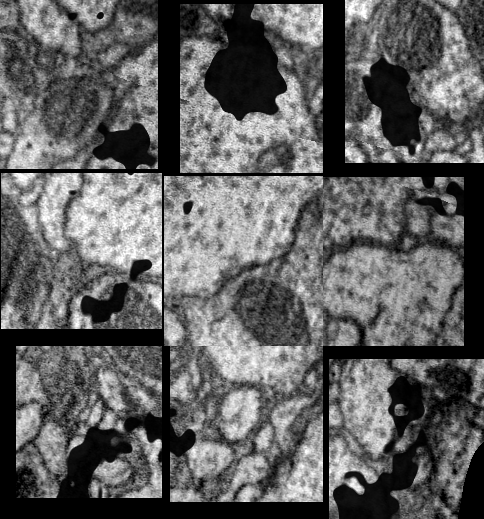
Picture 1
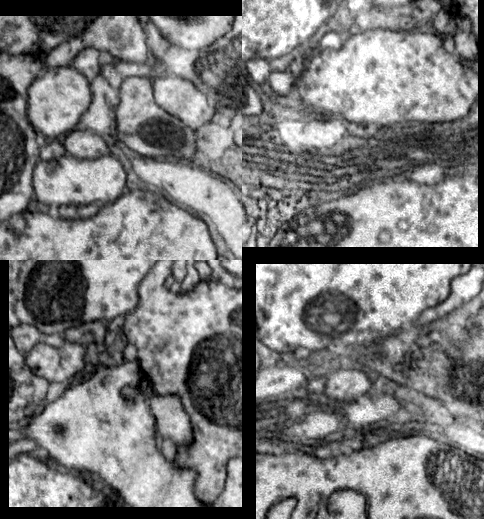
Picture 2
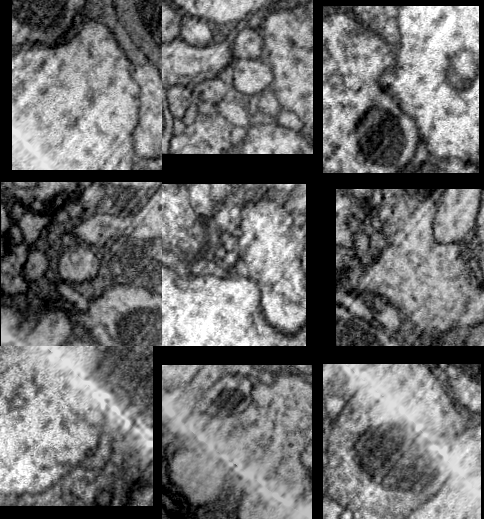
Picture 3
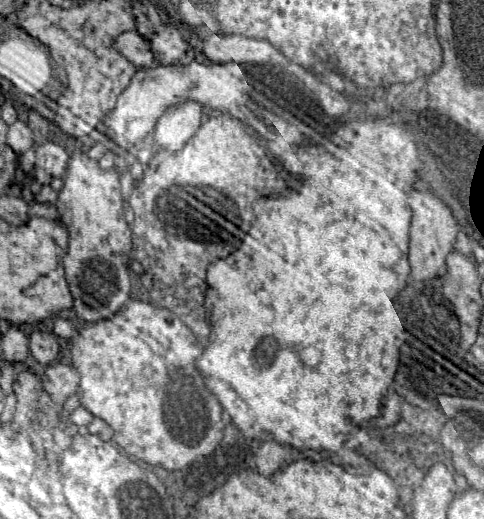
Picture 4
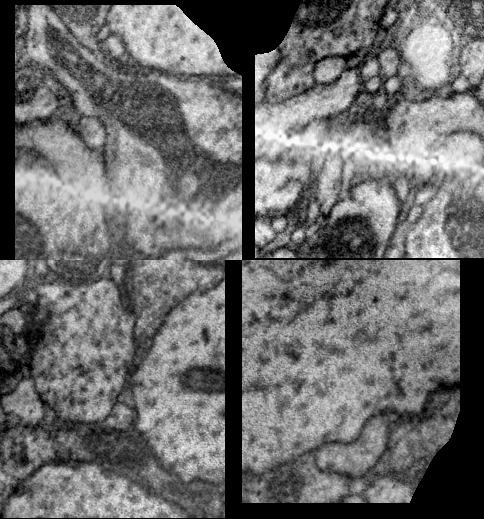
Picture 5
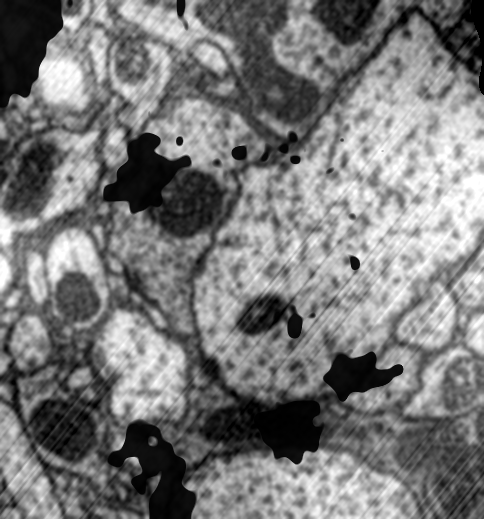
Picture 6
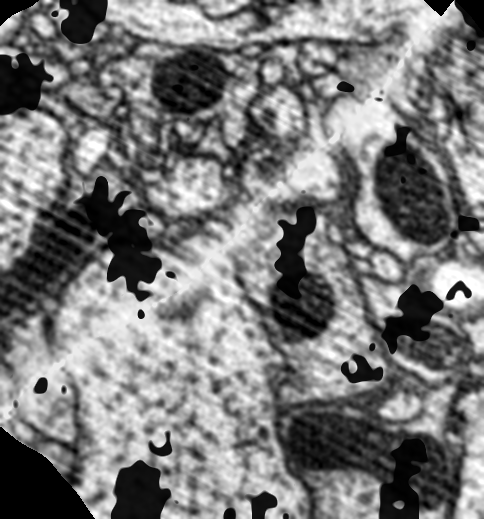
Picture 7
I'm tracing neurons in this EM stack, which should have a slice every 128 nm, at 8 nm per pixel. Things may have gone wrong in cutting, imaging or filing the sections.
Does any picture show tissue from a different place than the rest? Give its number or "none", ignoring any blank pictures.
2

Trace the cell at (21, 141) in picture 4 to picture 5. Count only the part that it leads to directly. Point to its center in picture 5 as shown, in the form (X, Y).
(320, 102)

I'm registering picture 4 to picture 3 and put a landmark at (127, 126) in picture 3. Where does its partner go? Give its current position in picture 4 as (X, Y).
(396, 240)

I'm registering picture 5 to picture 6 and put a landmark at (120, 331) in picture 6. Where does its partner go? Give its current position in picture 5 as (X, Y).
(91, 311)

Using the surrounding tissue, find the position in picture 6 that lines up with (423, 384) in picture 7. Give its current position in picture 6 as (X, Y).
(174, 57)

